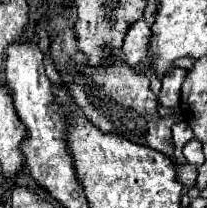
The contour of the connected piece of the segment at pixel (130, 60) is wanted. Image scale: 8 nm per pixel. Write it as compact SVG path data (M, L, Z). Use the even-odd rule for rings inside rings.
M143 18L129 28L129 32L127 32L125 40L123 40L123 48L121 48L121 52L125 56L125 62L129 66L135 68L147 56L151 36L153 36L151 26Z

